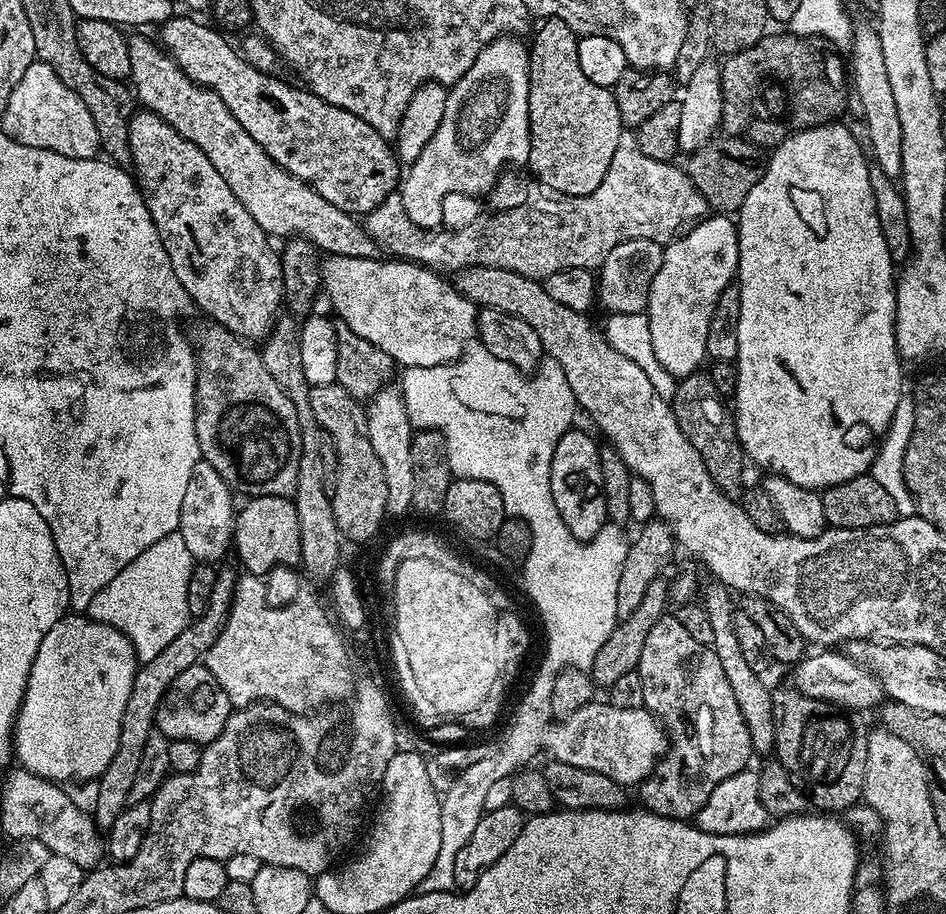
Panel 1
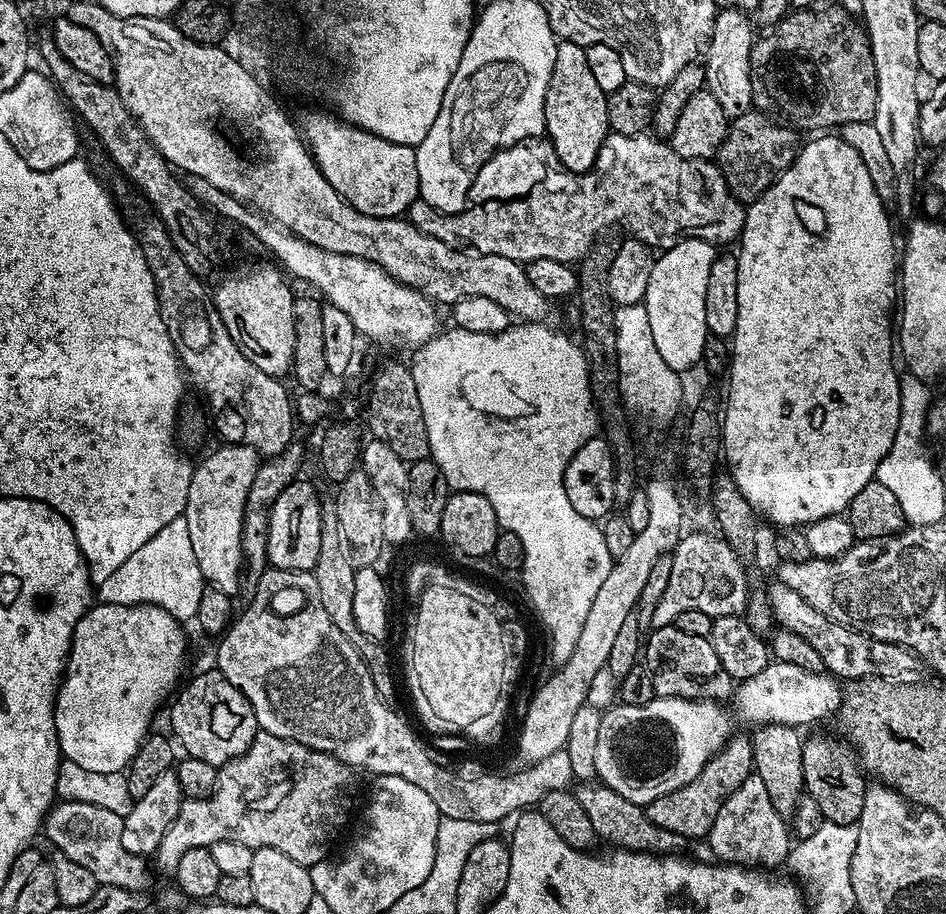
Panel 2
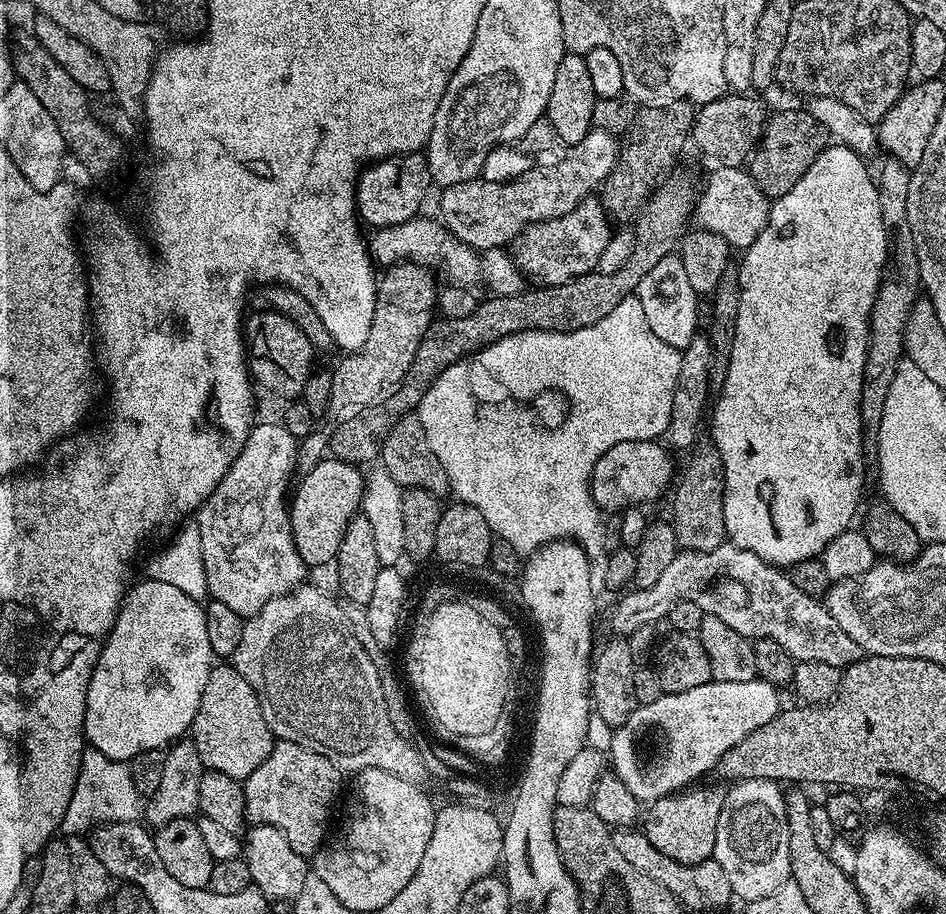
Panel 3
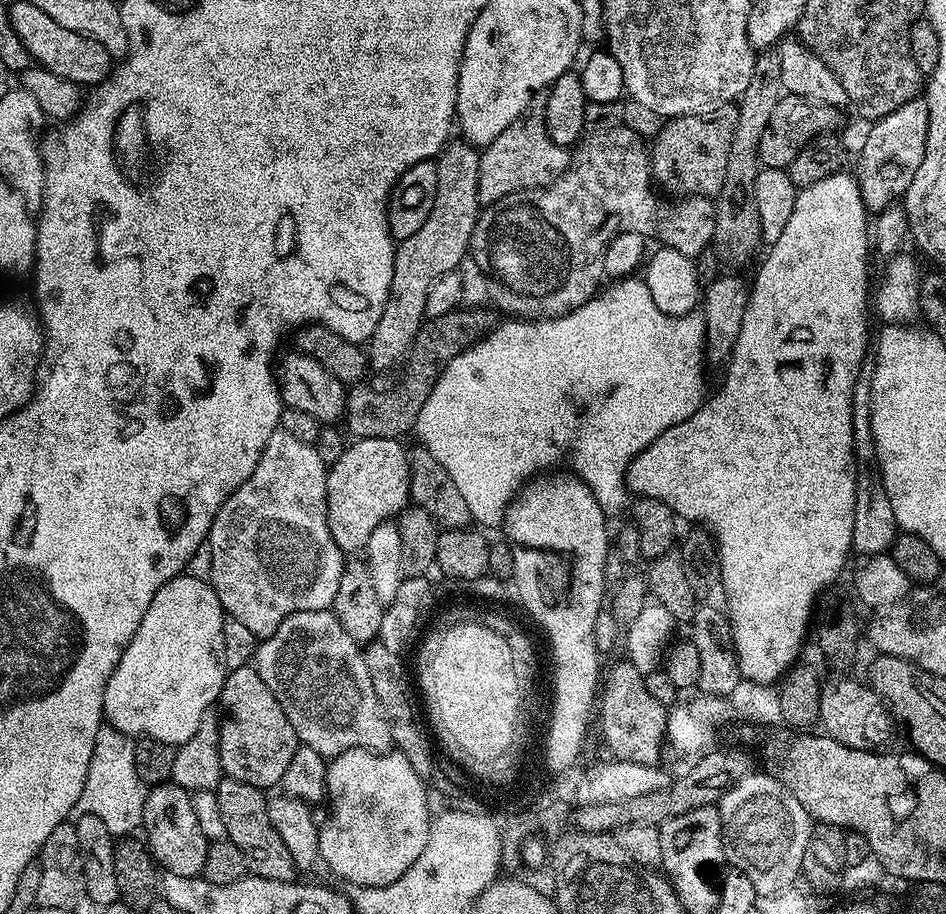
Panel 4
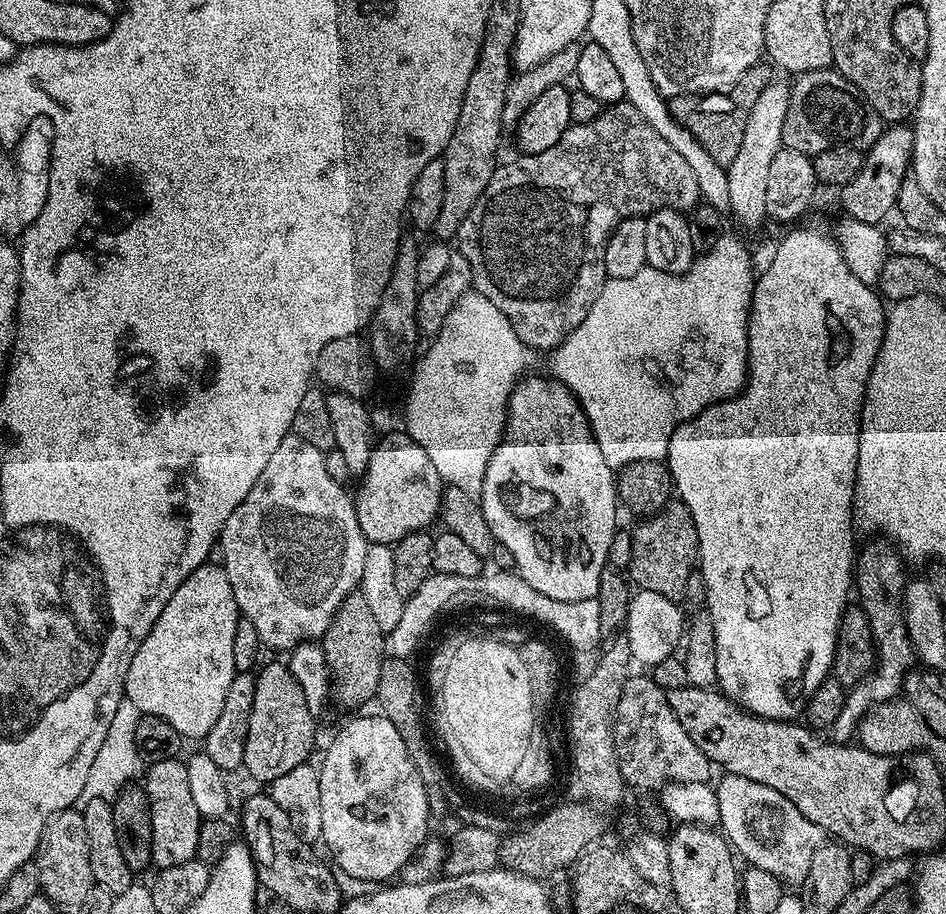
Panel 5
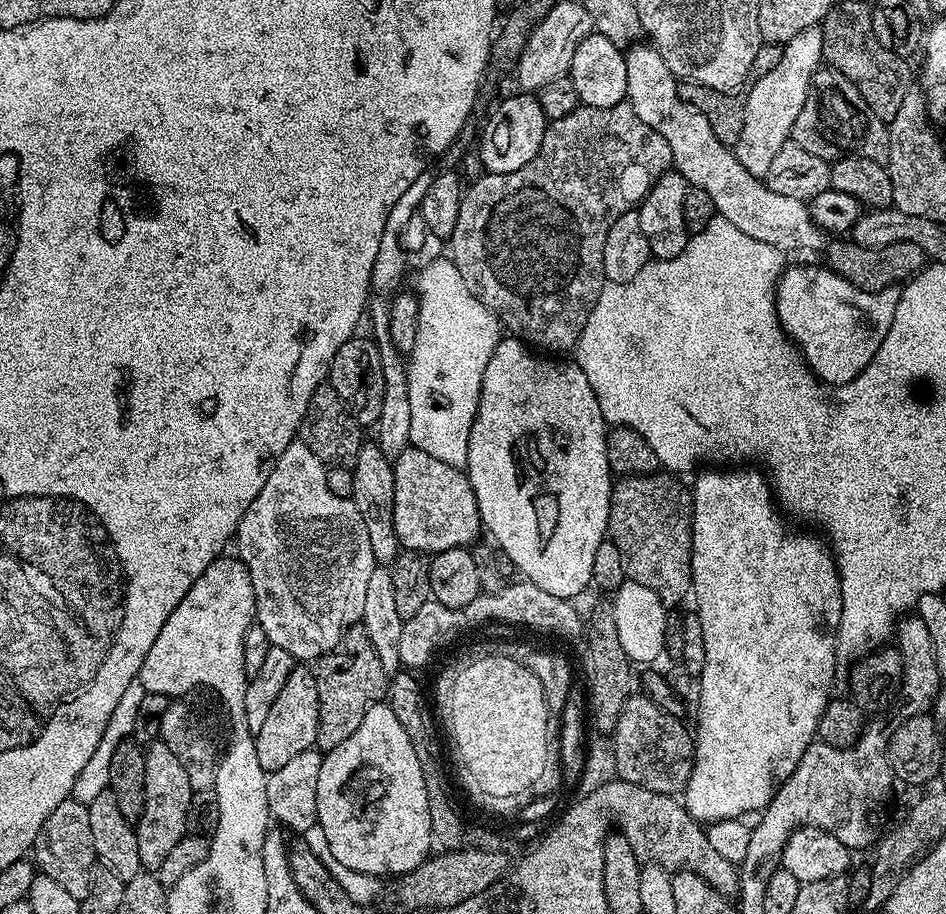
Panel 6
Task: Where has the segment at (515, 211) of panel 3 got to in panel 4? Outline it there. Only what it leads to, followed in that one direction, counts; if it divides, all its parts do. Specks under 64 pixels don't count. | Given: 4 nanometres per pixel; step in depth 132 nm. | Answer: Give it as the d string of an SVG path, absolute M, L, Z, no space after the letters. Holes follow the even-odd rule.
M531 100L526 110L494 142L483 145L478 170L478 196L481 205L487 206L511 192L522 192L525 188L544 188L557 180L568 168L570 152L565 145L555 144L546 130L544 100Z

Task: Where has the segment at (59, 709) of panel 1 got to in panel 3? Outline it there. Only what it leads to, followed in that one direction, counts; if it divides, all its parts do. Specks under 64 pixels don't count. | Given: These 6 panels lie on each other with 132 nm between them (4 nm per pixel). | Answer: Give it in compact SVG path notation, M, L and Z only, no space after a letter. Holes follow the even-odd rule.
M143 578L131 585L124 594L124 601L120 603L120 609L116 615L116 624L112 633L104 641L104 649L100 657L96 659L96 665L92 671L92 677L86 690L86 714L84 715L84 738L91 747L98 749L106 758L111 760L123 760L131 762L140 752L151 748L167 749L175 741L179 741L191 729L194 722L194 714L198 714L198 702L202 702L202 690L206 690L206 678L210 678L214 667L214 657L210 650L210 634L206 631L205 605L195 600L175 586L167 582L160 582L151 578Z

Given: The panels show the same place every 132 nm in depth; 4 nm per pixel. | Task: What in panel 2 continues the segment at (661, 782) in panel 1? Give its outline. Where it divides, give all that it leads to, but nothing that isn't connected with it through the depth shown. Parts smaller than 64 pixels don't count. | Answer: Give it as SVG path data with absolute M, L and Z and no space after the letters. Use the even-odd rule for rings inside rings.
M675 624L652 628L649 633L642 644L642 664L652 675L657 696L724 702L733 695L732 676L722 670L722 662L718 662L718 654L714 654L708 637L686 634L686 630L678 630ZM735 735L720 751L702 766L702 772L692 782L686 782L678 790L670 794L662 794L662 798L654 798L654 802L646 805L650 822L662 830L670 830L674 834L691 838L691 836L707 837L709 830L714 826L714 818L718 818L718 810L722 810L722 802L746 778L753 775L752 741L747 735Z

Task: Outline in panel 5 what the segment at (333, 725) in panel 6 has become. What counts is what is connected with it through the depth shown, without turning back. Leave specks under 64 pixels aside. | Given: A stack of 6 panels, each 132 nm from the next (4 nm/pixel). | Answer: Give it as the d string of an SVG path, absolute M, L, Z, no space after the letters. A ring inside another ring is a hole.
M359 590L351 592L334 614L323 634L322 647L328 663L330 692L348 708L371 701L378 690L378 682L386 659L386 634L378 626L366 598Z

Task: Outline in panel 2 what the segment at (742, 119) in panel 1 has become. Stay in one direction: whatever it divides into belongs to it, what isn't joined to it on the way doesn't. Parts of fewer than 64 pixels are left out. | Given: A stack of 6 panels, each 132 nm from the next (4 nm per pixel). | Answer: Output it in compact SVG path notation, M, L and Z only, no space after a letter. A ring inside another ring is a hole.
M839 6L833 8L820 8L815 10L796 10L788 14L779 24L775 25L767 34L765 40L757 39L752 46L752 53L750 54L750 70L752 71L752 94L754 97L754 104L757 109L767 109L768 100L781 112L783 119L787 121L793 129L801 130L805 128L806 131L812 132L808 134L816 134L821 130L839 130L844 124L850 122L866 122L874 118L874 110L878 102L878 86L876 85L876 70L874 68L874 58L872 57L872 47L868 45L867 35L862 31L861 25L856 24L851 15L845 12Z

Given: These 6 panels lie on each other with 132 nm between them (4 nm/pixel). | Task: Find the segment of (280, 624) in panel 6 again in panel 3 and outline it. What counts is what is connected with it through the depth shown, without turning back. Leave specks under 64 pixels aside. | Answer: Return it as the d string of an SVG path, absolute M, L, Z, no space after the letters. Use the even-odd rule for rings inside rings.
M280 422L257 423L248 435L246 446L240 451L222 482L218 482L218 486L204 499L194 516L201 534L202 562L205 564L208 583L207 595L230 606L234 614L245 618L258 614L258 610L262 610L262 606L266 606L270 598L293 592L305 583L306 565L294 546L290 515L290 485L293 483L292 472L297 471L297 447L298 440Z

